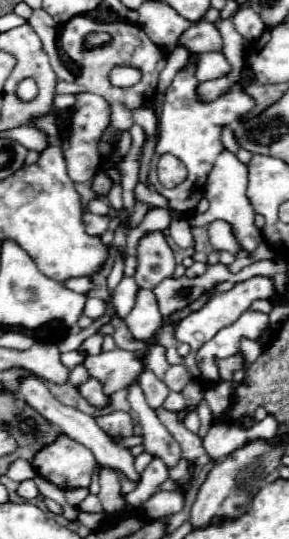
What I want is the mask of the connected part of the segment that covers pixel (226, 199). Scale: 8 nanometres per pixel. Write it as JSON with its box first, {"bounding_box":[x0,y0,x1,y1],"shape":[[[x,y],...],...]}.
{"bounding_box":[188,148,262,252],"shape":[[[226,148],[220,152],[220,156],[214,162],[214,168],[208,174],[208,182],[206,182],[206,198],[210,202],[210,208],[206,214],[192,214],[188,218],[190,226],[208,226],[214,220],[226,220],[232,224],[236,238],[240,240],[242,248],[252,252],[260,242],[262,242],[262,232],[254,226],[254,210],[250,206],[250,200],[246,196],[246,184],[248,184],[248,168],[246,164],[242,164],[236,154],[228,152]]]}

